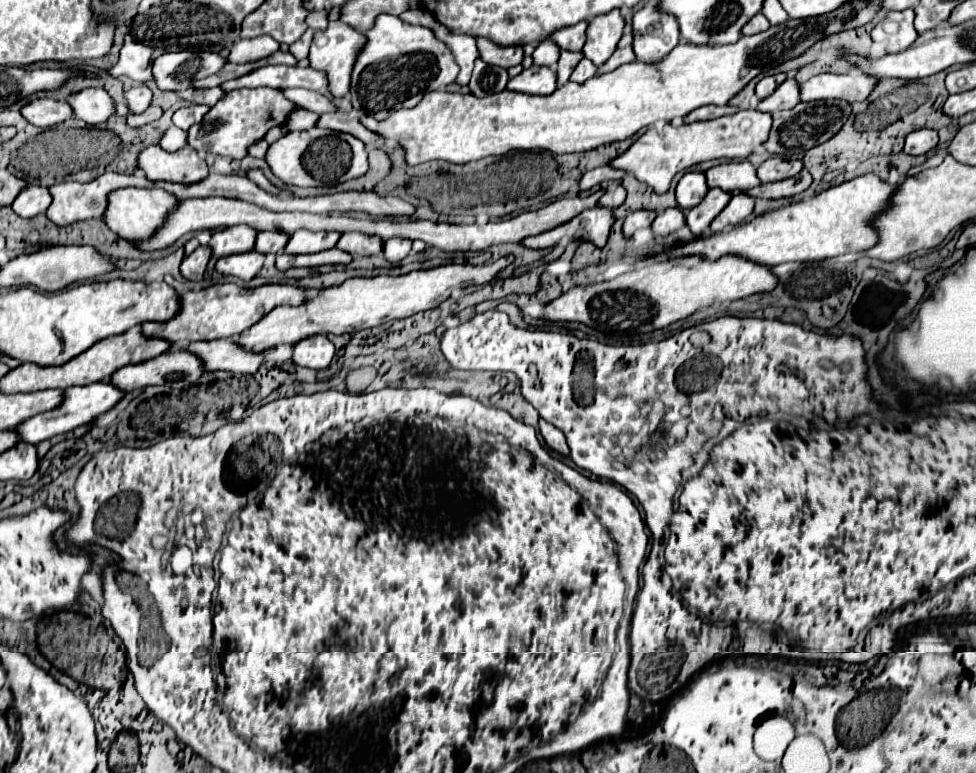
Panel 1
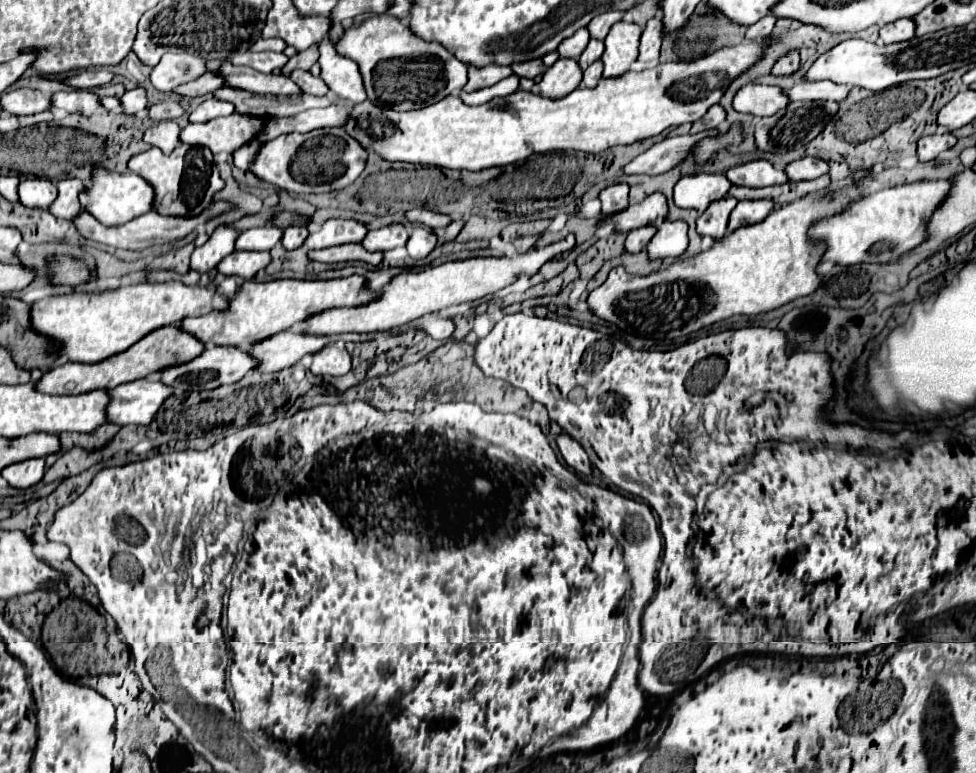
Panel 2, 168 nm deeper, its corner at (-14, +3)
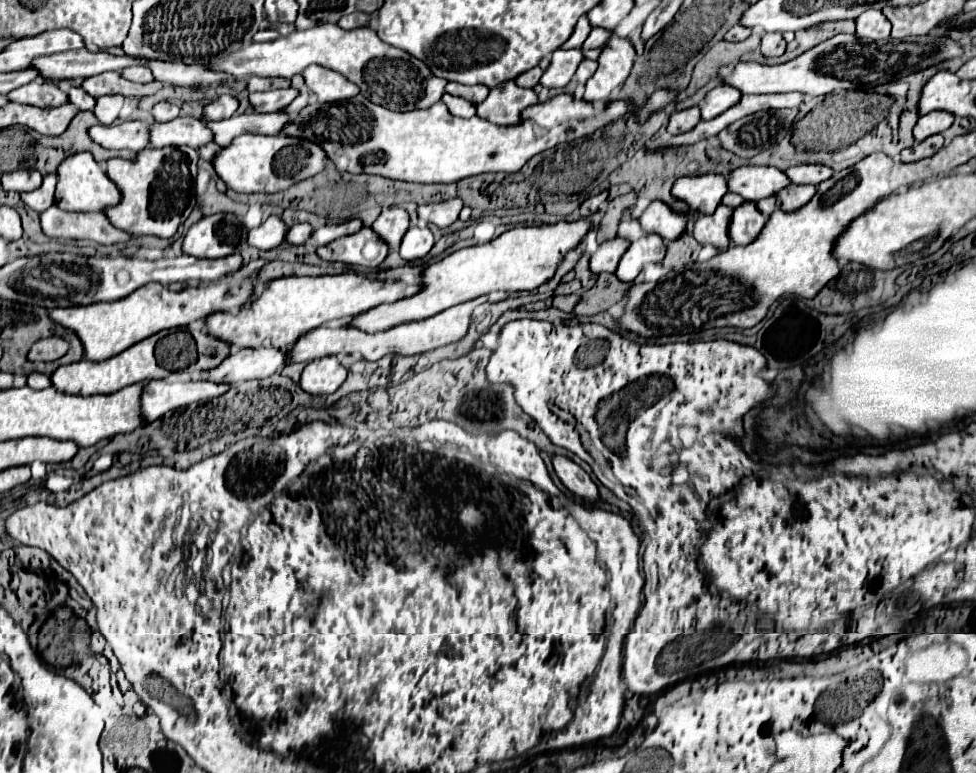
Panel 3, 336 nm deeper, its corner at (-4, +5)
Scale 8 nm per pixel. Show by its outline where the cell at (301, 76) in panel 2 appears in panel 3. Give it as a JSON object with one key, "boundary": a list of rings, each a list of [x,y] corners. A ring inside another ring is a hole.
{"boundary":[[[287,87],[279,91],[265,91],[265,93],[251,93],[249,103],[255,113],[285,113],[283,109],[299,95],[299,91]]]}

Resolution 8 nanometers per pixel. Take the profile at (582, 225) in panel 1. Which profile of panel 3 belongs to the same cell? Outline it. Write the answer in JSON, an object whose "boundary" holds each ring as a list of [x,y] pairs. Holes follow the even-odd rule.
{"boundary":[[[653,201],[639,217],[639,223],[645,233],[655,233],[663,237],[663,241],[675,241],[687,231],[689,221],[693,221],[695,213],[697,211],[693,209],[689,209],[687,213],[677,213],[669,205]]]}

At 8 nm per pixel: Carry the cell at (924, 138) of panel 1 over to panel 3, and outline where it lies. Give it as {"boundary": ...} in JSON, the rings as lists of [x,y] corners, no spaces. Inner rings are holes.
{"boundary":[[[931,135],[929,139],[909,147],[909,149],[903,149],[901,151],[901,161],[903,163],[913,163],[913,161],[921,161],[925,157],[931,157],[935,155],[939,149],[943,147],[943,137],[941,135]]]}

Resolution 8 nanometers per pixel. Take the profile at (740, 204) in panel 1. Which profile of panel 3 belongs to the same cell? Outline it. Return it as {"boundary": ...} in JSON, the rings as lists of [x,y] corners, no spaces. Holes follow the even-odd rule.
{"boundary":[[[743,203],[735,209],[733,219],[731,219],[731,227],[729,227],[729,235],[731,235],[731,243],[733,245],[745,245],[745,243],[753,243],[753,239],[757,239],[757,235],[761,233],[761,227],[765,227],[765,215],[757,211],[755,203]]]}

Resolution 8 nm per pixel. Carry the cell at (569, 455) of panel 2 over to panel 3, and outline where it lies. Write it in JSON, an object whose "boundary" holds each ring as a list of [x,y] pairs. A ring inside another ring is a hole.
{"boundary":[[[553,455],[553,467],[555,467],[555,473],[557,477],[561,479],[561,483],[575,495],[575,497],[581,497],[589,503],[597,501],[599,493],[597,493],[597,487],[595,483],[591,481],[591,477],[577,465],[573,463],[571,459],[567,457],[559,457],[559,455]]]}

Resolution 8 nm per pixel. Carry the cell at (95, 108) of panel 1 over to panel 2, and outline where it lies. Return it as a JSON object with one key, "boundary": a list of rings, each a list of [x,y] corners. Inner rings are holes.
{"boundary":[[[69,89],[55,93],[51,97],[51,103],[53,109],[59,109],[63,113],[77,113],[83,117],[91,117],[99,107],[99,97],[87,89]]]}

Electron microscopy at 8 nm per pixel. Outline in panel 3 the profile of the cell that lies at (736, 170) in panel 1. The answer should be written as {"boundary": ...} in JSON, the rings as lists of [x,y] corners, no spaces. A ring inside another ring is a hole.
{"boundary":[[[739,167],[729,177],[729,191],[741,195],[745,201],[767,199],[769,195],[777,195],[777,191],[781,191],[781,187],[785,185],[789,185],[789,179],[777,167]]]}

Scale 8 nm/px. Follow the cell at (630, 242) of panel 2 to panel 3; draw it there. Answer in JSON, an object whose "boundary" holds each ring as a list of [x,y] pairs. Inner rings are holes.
{"boundary":[[[615,237],[611,241],[605,241],[603,245],[599,245],[597,253],[591,255],[589,271],[593,275],[613,273],[617,269],[621,255],[627,251],[627,247],[629,247],[629,239],[623,239],[623,237]]]}

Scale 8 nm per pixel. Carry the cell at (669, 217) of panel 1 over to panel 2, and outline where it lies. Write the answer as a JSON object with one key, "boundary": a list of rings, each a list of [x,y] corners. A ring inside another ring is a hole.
{"boundary":[[[683,219],[663,221],[655,237],[647,245],[651,259],[679,257],[685,249],[687,249],[687,223]]]}

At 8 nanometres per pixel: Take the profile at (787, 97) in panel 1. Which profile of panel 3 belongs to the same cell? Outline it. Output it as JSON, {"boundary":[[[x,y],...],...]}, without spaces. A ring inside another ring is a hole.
{"boundary":[[[719,85],[713,91],[705,95],[705,101],[701,103],[701,121],[713,119],[715,115],[721,115],[725,109],[733,107],[741,99],[741,93],[733,87]]]}

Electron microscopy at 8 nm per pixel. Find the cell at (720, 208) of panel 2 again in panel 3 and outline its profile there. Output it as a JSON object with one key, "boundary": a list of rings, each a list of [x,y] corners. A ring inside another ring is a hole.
{"boundary":[[[719,205],[713,215],[701,215],[695,221],[693,227],[693,237],[701,245],[713,245],[717,249],[729,247],[729,219],[733,215],[731,207]]]}

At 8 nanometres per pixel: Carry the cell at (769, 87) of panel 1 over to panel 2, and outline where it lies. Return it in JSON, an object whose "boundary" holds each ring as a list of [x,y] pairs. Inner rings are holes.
{"boundary":[[[793,51],[793,53],[781,57],[781,59],[775,63],[775,67],[773,67],[771,73],[773,73],[773,75],[791,75],[791,73],[795,73],[797,69],[799,69],[799,53]]]}

